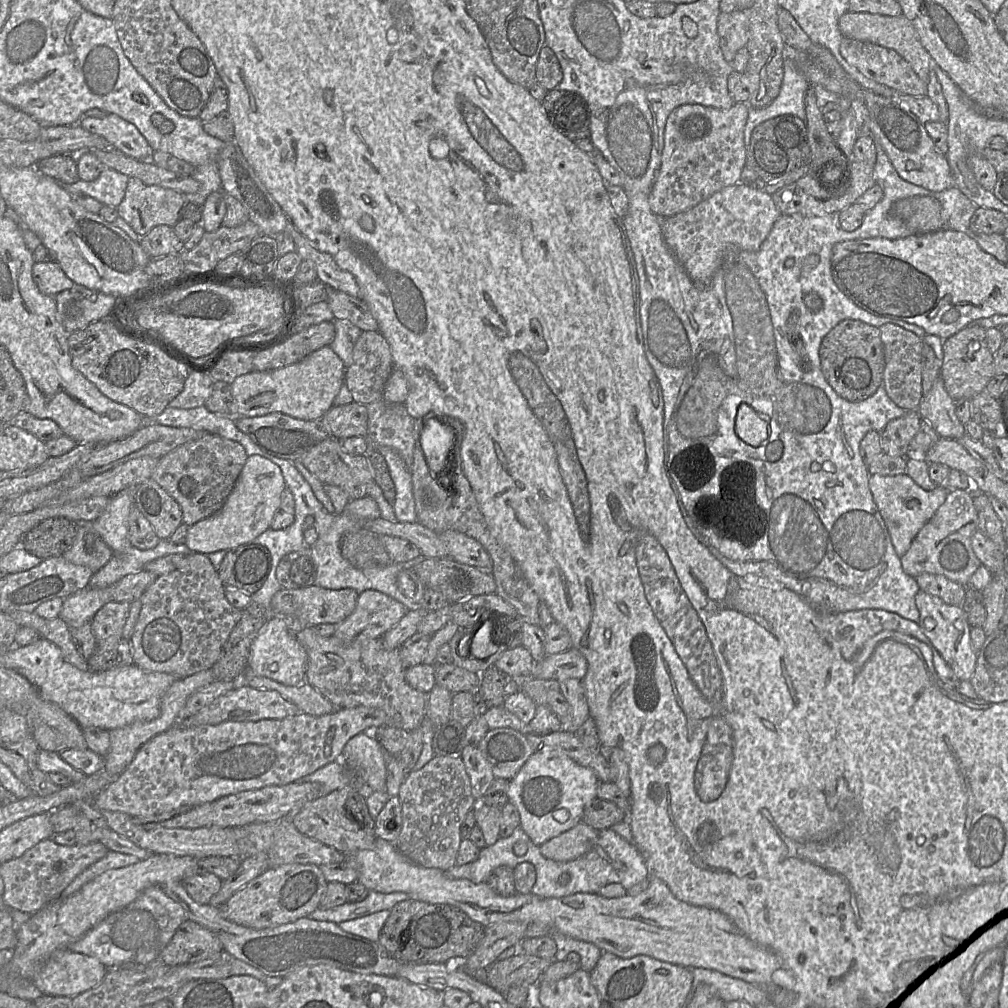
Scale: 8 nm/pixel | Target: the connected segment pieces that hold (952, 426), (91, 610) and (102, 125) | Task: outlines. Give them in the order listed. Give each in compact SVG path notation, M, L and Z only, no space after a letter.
M938 377L930 391L922 397L917 412L940 437L958 440L966 435L966 430L955 414L954 401L947 393L942 378Z
M87 586L65 599L59 617L70 628L77 628L91 622L97 611L110 601L110 587L93 589Z
M109 113L104 118L85 117L77 123L87 131L102 136L115 149L139 161L150 161L153 149L132 123Z

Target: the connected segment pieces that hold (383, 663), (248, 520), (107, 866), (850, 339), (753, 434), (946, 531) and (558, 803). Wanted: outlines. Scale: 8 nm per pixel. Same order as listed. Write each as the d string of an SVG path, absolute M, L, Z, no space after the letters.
M305 627L296 636L307 654L306 683L320 692L336 709L358 706L395 710L401 716L401 729L412 732L424 724L427 711L427 694L412 688L405 680L405 670L399 649L387 650L381 638L342 643L334 634L330 637L319 635L314 627Z
M259 455L248 456L246 463L222 508L212 516L189 526L185 544L192 553L208 555L251 543L270 528L286 489L281 469Z
M110 850L103 858L79 874L65 889L64 895L70 895L75 891L80 890L86 883L108 870L123 868L136 864L139 861L140 859L134 855Z
M843 320L823 338L819 356L821 371L829 385L850 402L867 399L883 382L885 360L879 327L860 320Z
M742 403L737 410L735 432L738 437L751 446L762 444L769 435L770 417L758 413L751 406Z
M950 489L944 503L913 539L907 552L900 557L903 570L916 578L921 573L944 575L948 579L967 587L971 576L982 565L972 549L972 536L977 529L977 511L972 490Z
M541 749L535 751L517 775L510 780L508 799L519 811L522 829L534 844L541 846L547 840L582 822L584 811L597 798L599 783L600 781L593 770L577 764L563 752L556 749Z

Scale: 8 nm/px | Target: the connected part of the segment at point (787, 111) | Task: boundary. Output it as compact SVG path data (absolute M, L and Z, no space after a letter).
M785 58L783 70L783 81L777 98L766 108L750 108L744 128L746 156L752 131L760 123L781 115L793 115L806 123L804 99L810 84L797 71L791 59Z

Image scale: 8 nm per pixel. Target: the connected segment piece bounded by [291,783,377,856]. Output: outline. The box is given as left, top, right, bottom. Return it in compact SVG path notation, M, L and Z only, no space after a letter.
M351 784L309 802L296 811L291 820L297 830L303 835L333 847L345 856L351 856L358 851L367 850L375 845L377 837L374 832L364 830L346 811L347 798L358 789Z

